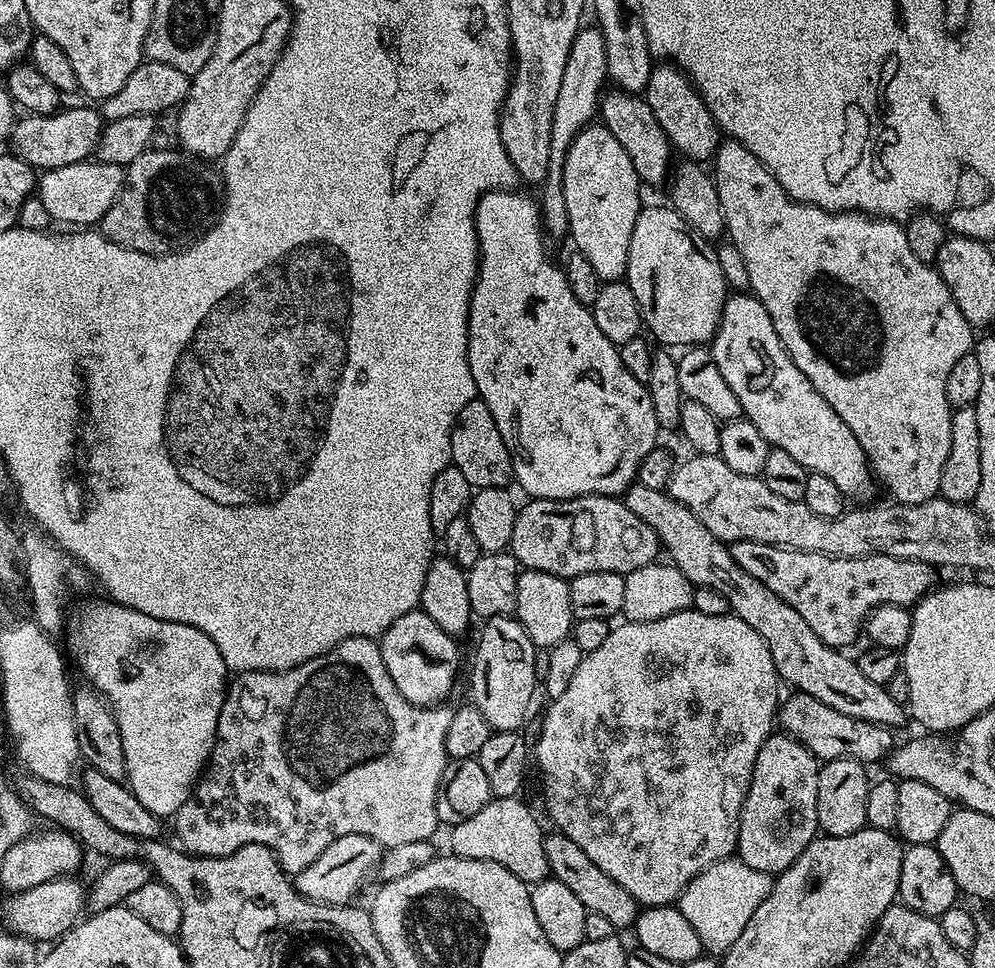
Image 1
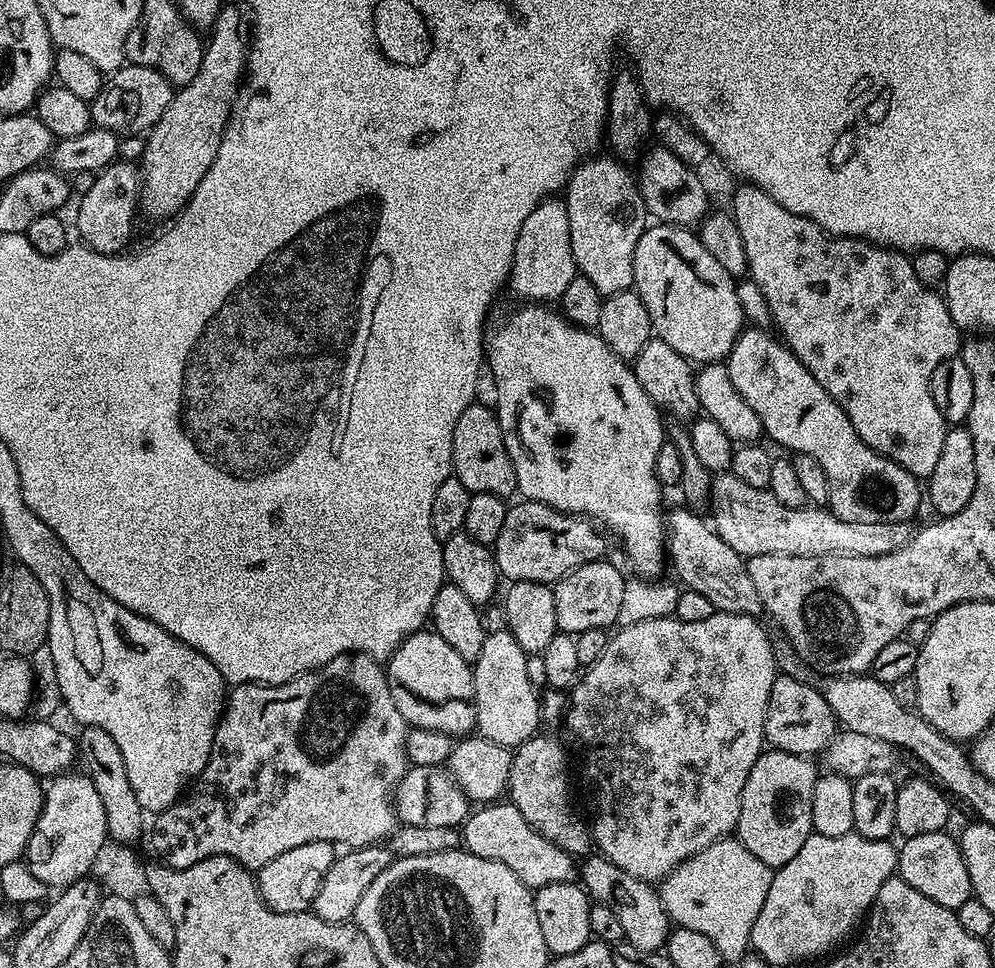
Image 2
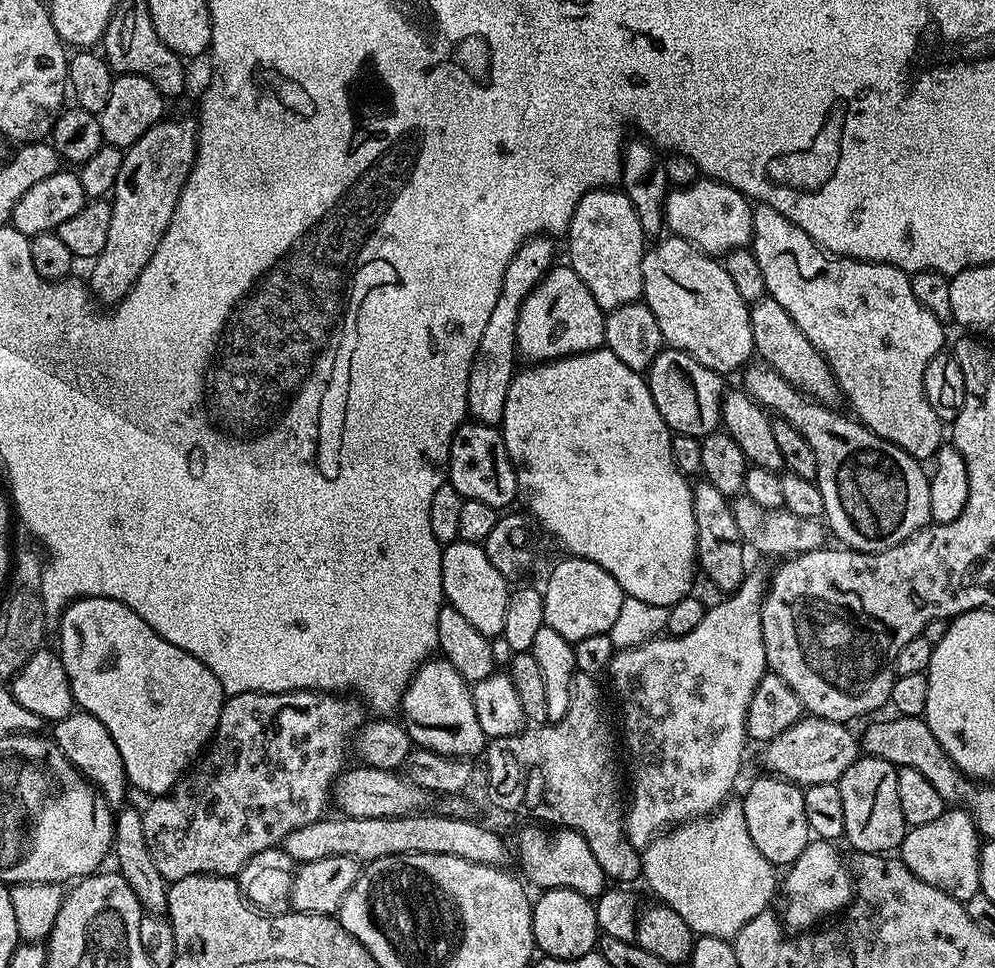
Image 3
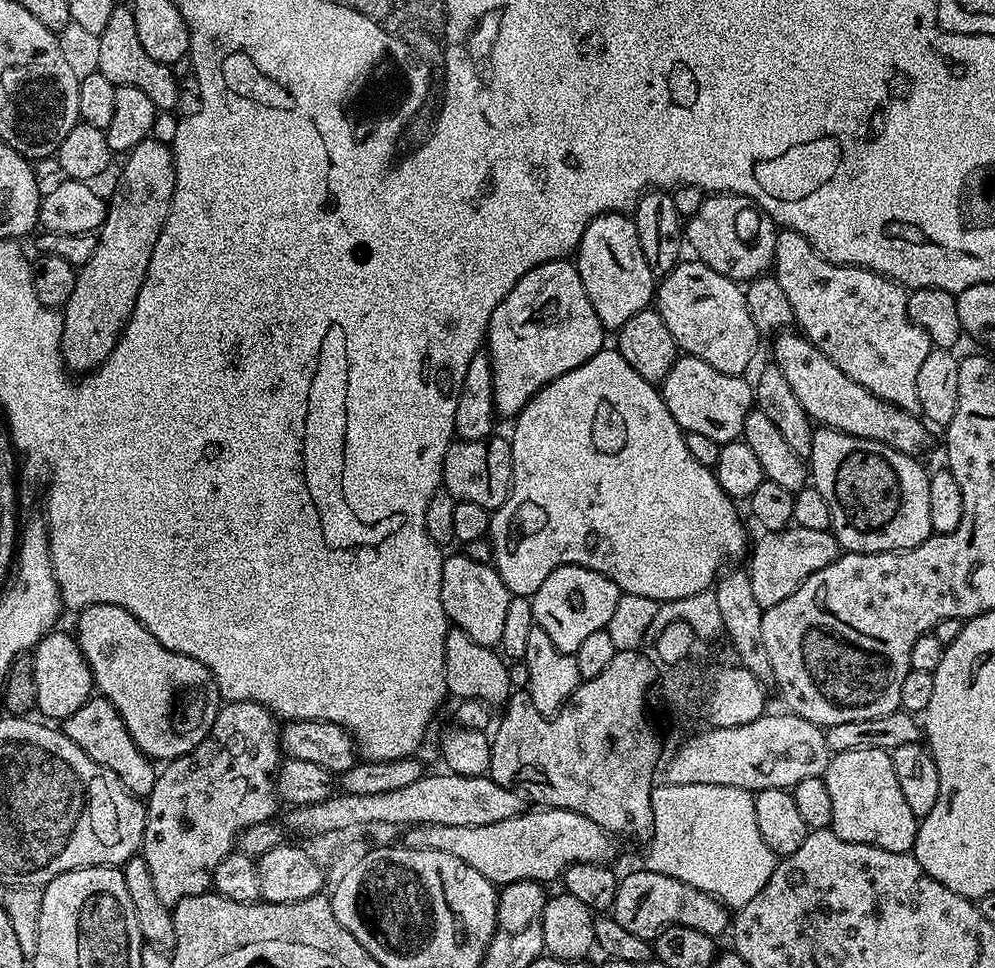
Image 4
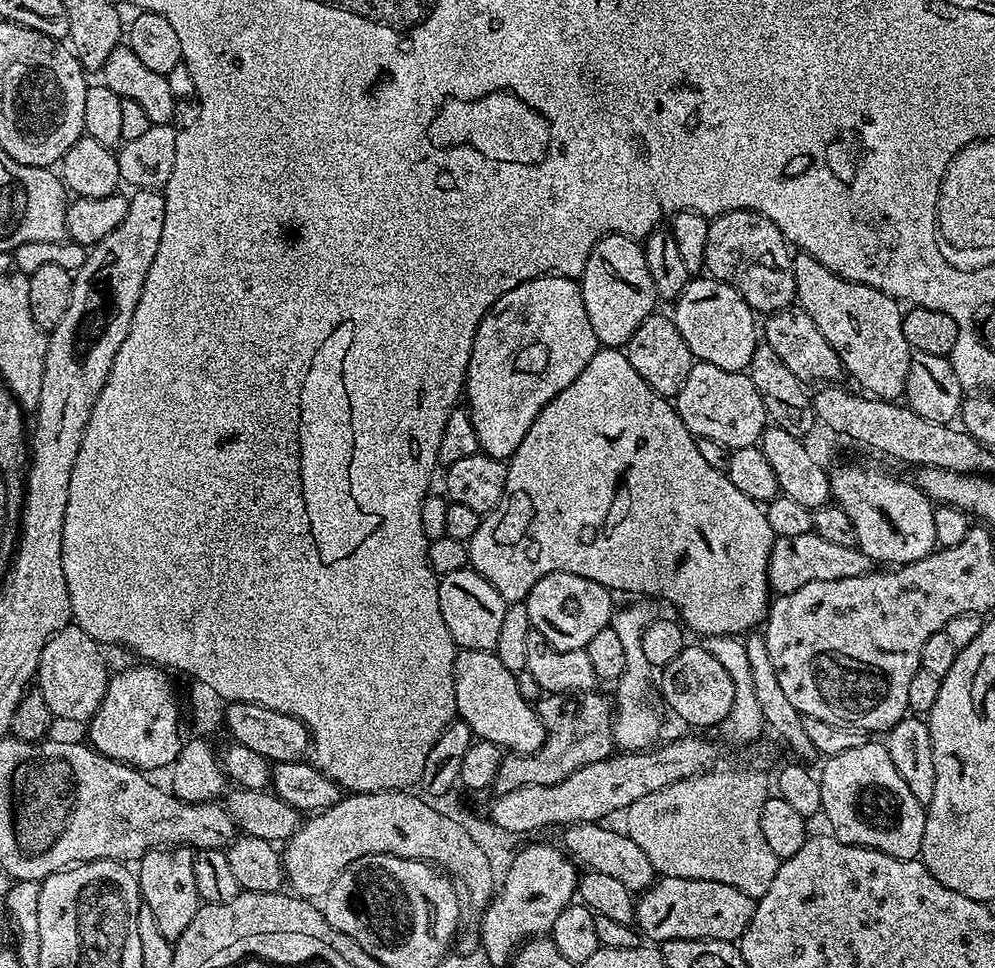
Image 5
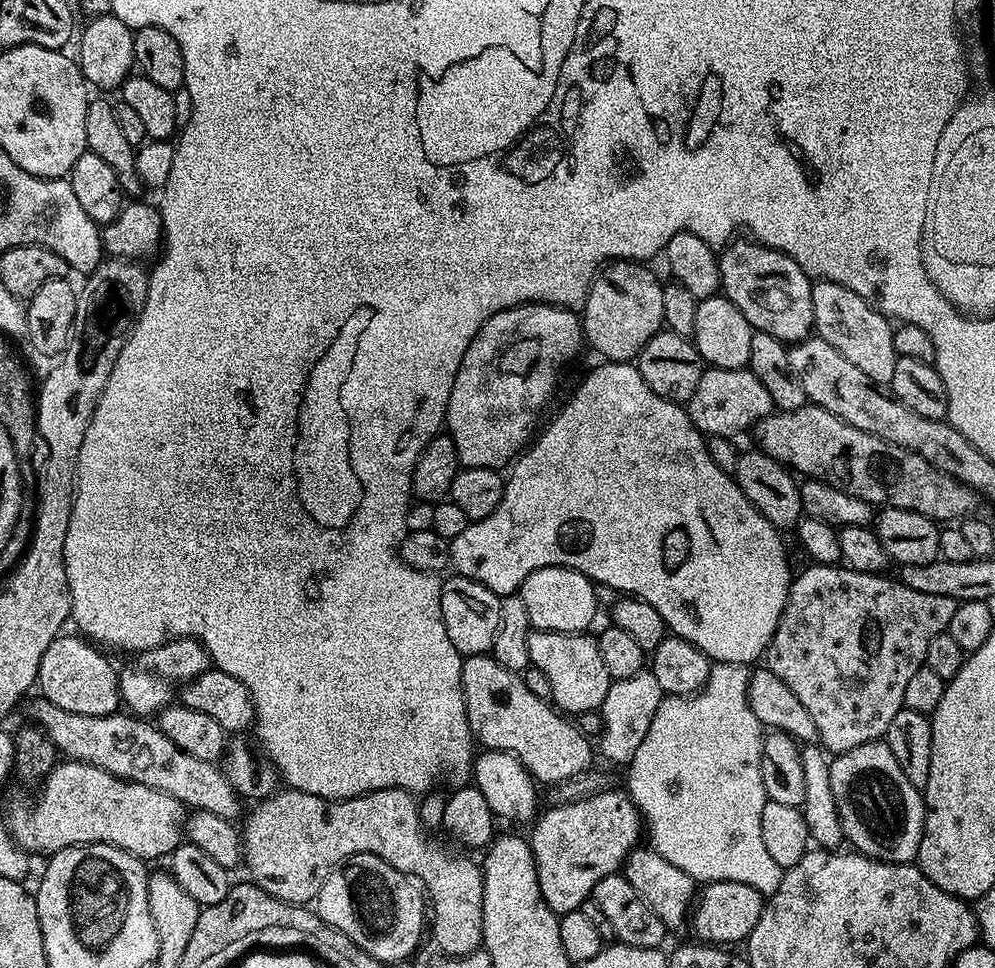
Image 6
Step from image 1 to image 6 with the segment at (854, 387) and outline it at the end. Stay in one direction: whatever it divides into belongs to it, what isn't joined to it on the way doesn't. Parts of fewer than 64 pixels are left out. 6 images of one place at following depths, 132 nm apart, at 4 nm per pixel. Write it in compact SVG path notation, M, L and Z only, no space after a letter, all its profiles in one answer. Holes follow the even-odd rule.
M817 279L812 285L814 298L814 332L821 336L834 350L846 354L866 378L881 386L891 385L894 378L894 338L892 337L893 325L889 317L882 315L872 307L867 300L863 300L854 290L842 286L838 282Z

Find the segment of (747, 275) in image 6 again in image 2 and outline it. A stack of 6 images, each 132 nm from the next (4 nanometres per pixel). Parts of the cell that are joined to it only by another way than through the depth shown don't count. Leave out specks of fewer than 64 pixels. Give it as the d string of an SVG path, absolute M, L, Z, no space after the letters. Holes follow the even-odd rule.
M652 146L643 153L639 161L638 183L640 193L644 199L644 207L649 217L655 218L662 224L675 224L677 226L696 226L708 215L708 192L699 180L697 169L687 168L670 150L659 146Z

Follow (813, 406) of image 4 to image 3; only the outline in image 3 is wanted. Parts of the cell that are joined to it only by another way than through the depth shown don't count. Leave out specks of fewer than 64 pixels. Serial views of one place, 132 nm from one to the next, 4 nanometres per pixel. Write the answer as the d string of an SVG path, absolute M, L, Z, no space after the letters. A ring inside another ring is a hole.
M765 295L763 300L751 305L748 317L750 318L750 334L752 335L752 347L757 357L761 356L763 363L773 368L790 386L803 392L809 400L817 404L836 406L841 403L840 387L826 362L826 358L816 349L814 342L798 330L798 322L786 314L783 306L778 306L774 298Z

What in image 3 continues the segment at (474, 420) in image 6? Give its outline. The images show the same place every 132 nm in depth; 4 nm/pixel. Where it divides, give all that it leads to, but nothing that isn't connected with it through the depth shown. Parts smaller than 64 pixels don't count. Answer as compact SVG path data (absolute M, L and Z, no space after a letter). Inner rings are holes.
M554 266L534 286L534 290L522 302L516 327L516 350L528 362L543 362L546 360L561 360L564 356L577 356L583 352L594 352L604 344L604 309L594 302L594 294L586 290L586 282L578 278L578 274L570 266Z

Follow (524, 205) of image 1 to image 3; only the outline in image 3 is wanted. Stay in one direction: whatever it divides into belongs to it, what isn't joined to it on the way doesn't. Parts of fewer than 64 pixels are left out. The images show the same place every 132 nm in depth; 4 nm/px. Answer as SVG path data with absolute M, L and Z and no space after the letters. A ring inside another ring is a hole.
M601 346L594 352L583 352L577 356L564 356L561 360L546 360L543 362L533 363L531 366L524 366L517 371L510 382L510 390L506 394L506 410L502 421L502 431L504 441L506 442L506 450L512 459L512 465L516 467L516 483L522 496L528 499L527 511L534 517L537 525L541 529L544 528L565 548L568 556L577 556L583 560L594 562L598 566L602 566L602 570L606 570L606 574L610 574L610 578L614 578L614 582L618 582L618 586L623 590L625 596L633 596L639 598L641 602L650 602L650 606L662 606L663 608L671 608L674 602L678 602L683 596L689 595L693 591L692 575L698 572L697 556L696 556L696 532L694 522L694 507L692 505L692 487L689 477L684 476L678 470L678 466L672 457L672 438L673 431L669 428L668 423L662 418L662 414L658 414L658 406L654 406L654 398L648 389L648 381L641 373L630 370L630 366L626 366L626 362L621 362L615 354L607 346Z

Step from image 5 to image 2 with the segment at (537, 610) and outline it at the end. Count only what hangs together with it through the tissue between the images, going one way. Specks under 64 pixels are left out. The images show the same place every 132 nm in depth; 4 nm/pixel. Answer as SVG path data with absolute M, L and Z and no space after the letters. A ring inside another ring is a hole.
M607 559L595 560L578 566L554 584L554 610L556 627L569 634L602 628L611 629L618 618L618 606L622 602L622 590L626 579Z

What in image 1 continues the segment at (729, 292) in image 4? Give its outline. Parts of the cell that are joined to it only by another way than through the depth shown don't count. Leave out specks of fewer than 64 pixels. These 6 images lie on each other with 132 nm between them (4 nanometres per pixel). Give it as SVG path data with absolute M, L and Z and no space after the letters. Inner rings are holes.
M665 206L665 208L641 207L630 238L626 283L630 286L640 307L643 327L647 331L649 328L664 343L661 345L704 346L716 335L726 299L722 266L718 266L716 248L704 237L697 236L692 227L679 216L675 208L671 206Z

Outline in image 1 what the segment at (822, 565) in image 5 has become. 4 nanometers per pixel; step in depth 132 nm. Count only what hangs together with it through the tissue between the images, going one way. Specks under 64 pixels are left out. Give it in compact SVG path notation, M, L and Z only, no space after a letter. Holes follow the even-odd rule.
M695 610L670 614L650 622L620 622L608 633L606 642L598 650L587 653L584 661L574 670L570 686L557 700L547 706L544 725L540 728L540 737L534 740L534 768L540 771L540 784L544 787L544 808L553 820L555 827L566 838L570 838L618 886L622 886L640 906L668 906L679 901L684 887L700 872L712 864L729 859L737 851L740 842L740 815L748 787L752 781L754 762L758 750L773 735L774 725L778 720L778 699L776 695L782 689L776 674L774 658L770 658L770 646L746 622L737 616L715 616L702 614Z

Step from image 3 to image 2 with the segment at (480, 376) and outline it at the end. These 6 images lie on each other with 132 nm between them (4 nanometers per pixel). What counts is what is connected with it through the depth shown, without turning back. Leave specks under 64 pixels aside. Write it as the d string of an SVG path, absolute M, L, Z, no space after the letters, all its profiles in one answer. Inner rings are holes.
M560 198L544 200L530 210L526 222L522 222L522 230L518 230L512 270L506 277L507 287L512 287L520 302L556 302L577 274L576 259L570 246L567 203Z

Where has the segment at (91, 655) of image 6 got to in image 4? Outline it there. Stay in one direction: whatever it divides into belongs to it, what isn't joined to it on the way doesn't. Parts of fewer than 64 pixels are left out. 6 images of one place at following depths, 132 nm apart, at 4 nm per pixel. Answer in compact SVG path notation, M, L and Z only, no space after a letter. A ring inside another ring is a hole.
M53 630L37 642L31 657L34 686L36 687L36 708L41 717L52 722L68 719L78 706L82 706L93 695L94 685L88 663L84 661L82 650L75 635L68 636L61 630ZM44 715L44 716L43 716ZM49 716L49 717L48 717ZM57 720L57 721L56 721Z

